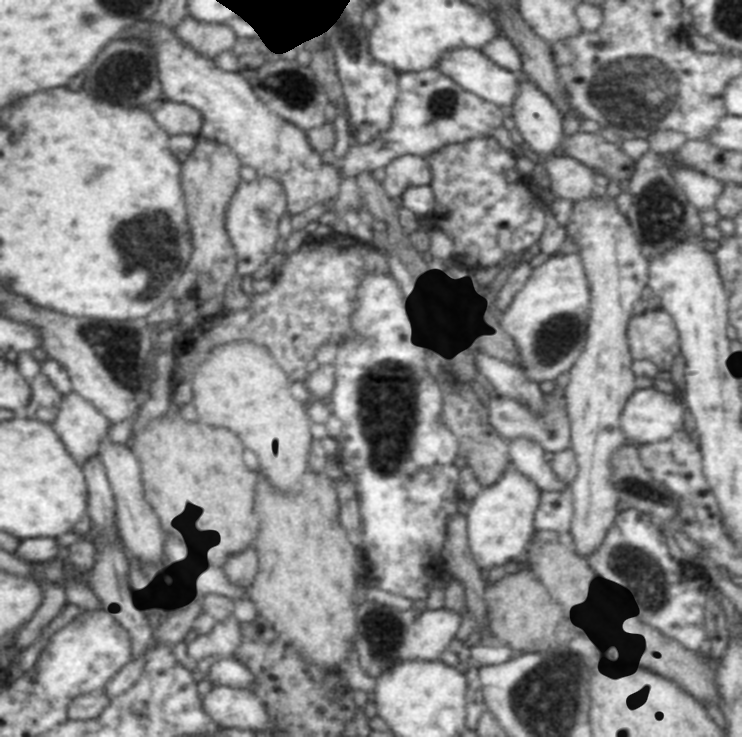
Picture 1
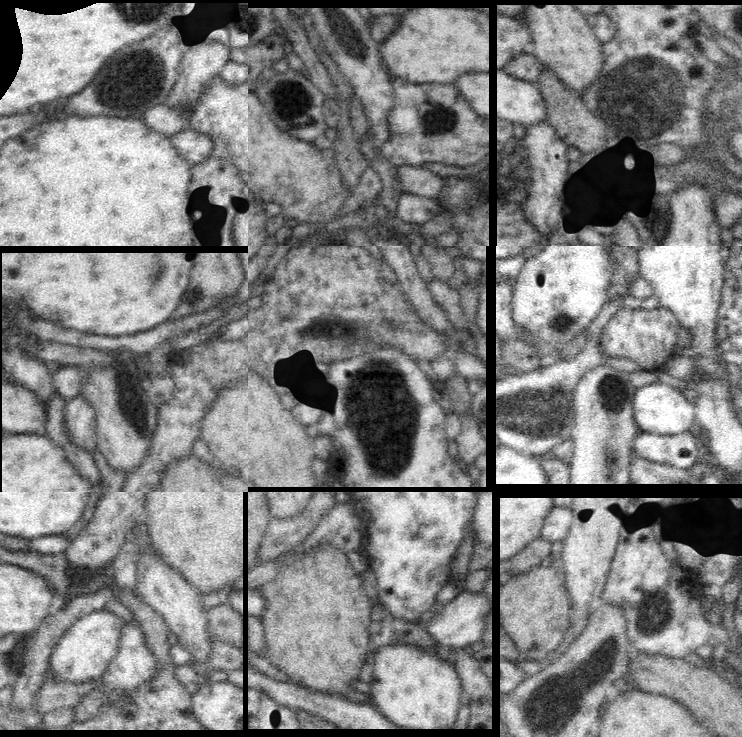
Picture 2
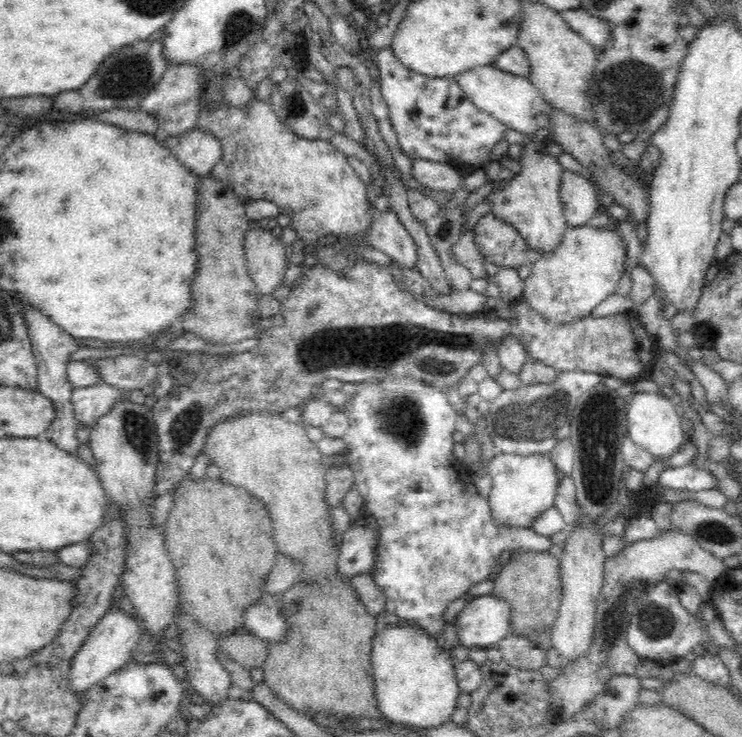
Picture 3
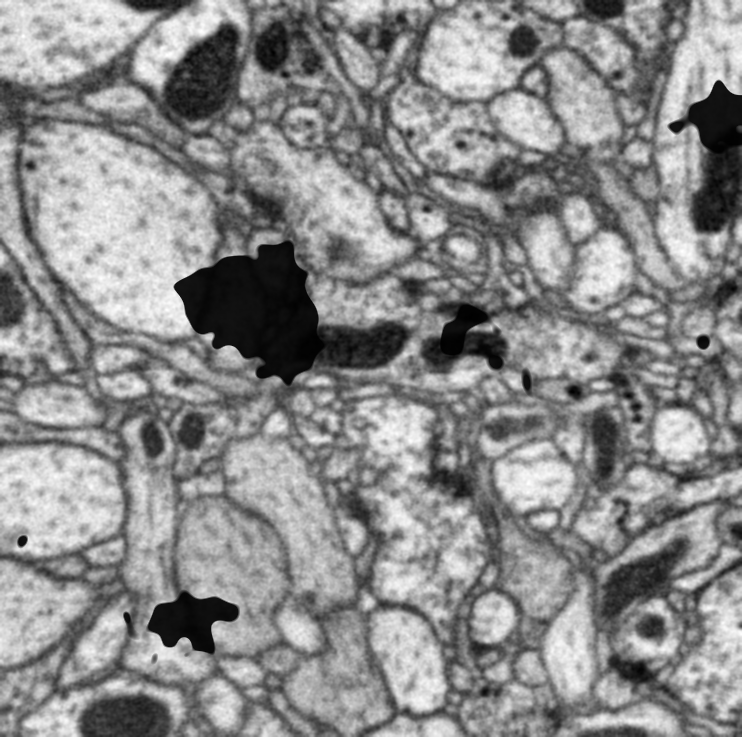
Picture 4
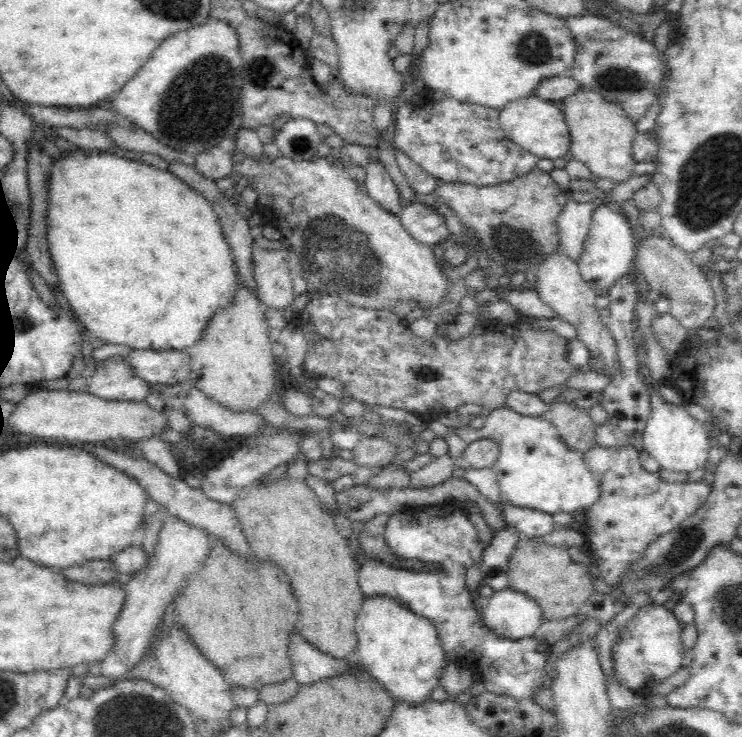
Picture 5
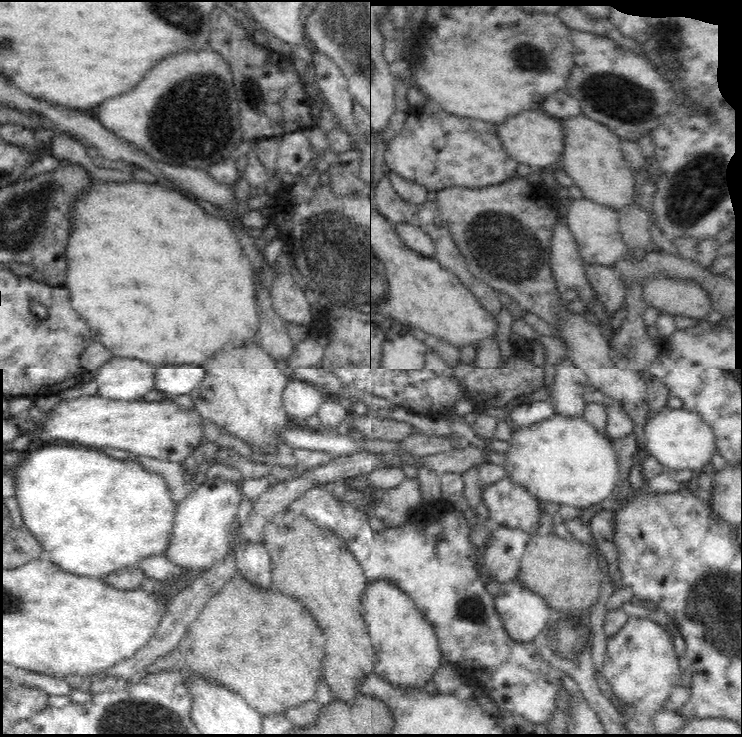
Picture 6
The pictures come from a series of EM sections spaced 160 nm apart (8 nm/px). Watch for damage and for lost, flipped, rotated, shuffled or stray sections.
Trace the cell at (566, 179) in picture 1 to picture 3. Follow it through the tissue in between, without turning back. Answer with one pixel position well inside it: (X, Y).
(580, 198)

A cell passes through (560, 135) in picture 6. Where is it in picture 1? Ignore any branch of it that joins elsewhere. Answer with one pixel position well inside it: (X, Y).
(469, 67)

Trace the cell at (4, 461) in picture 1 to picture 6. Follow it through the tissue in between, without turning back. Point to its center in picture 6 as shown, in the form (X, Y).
(96, 515)

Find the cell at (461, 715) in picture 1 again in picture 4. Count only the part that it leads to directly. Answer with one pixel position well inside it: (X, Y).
(412, 662)

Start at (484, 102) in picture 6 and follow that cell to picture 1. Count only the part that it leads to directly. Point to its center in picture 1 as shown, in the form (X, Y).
(415, 25)

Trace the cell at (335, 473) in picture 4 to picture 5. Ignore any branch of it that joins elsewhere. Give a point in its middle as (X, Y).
(371, 452)

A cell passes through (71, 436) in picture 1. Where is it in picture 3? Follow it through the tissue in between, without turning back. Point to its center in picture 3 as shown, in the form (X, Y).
(92, 402)

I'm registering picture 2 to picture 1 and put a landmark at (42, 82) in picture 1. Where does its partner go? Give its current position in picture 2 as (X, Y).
(52, 86)

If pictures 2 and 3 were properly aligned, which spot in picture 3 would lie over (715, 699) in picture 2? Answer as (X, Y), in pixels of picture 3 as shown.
(718, 694)

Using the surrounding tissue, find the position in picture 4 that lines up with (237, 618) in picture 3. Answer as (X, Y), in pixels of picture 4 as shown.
(244, 607)

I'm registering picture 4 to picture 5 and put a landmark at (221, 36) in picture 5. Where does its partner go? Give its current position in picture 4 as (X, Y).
(219, 30)

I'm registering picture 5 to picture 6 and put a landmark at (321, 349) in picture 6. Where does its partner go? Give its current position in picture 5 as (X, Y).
(315, 346)

